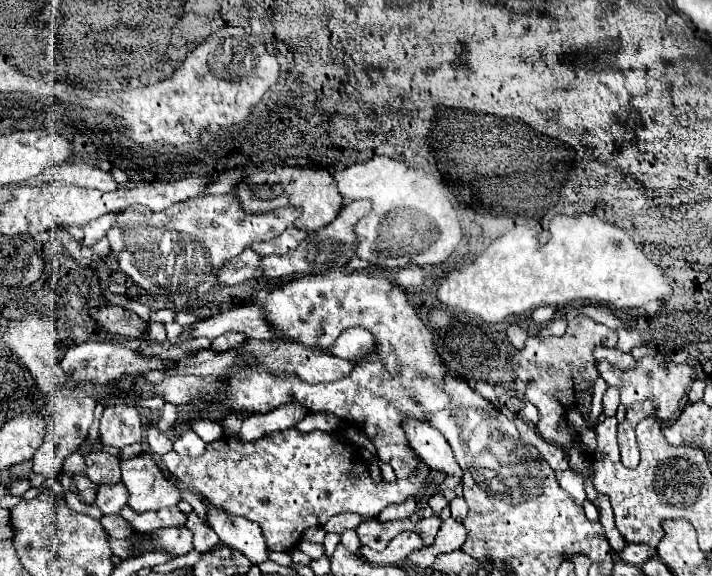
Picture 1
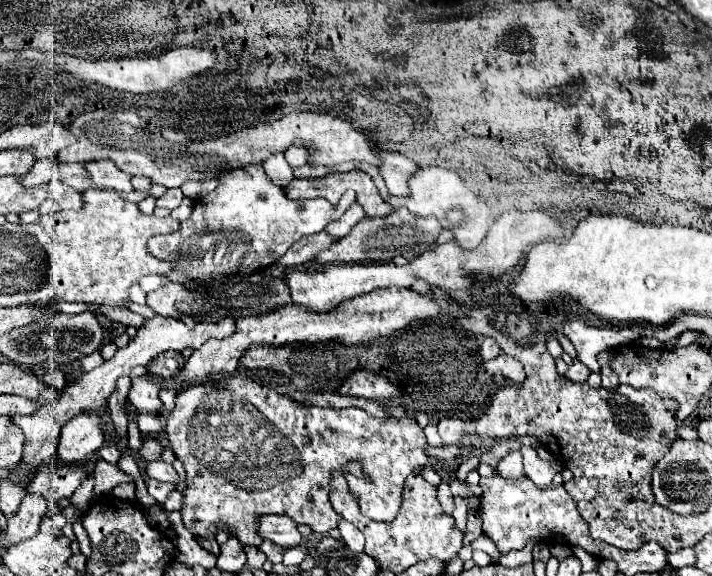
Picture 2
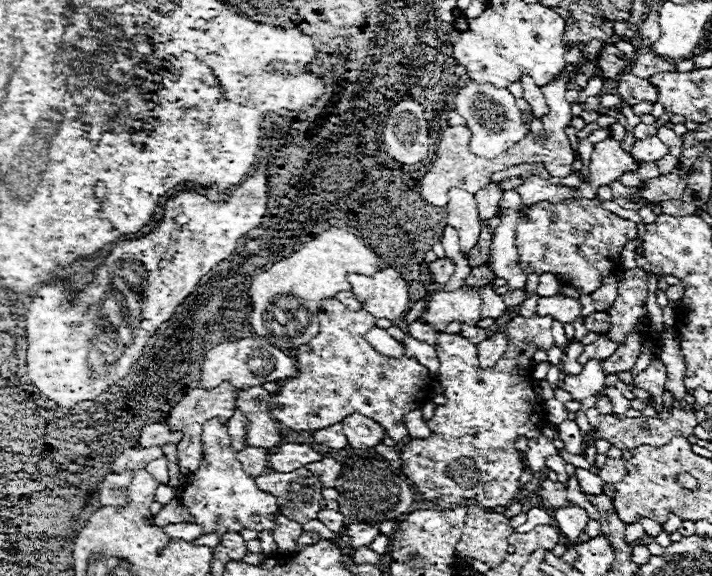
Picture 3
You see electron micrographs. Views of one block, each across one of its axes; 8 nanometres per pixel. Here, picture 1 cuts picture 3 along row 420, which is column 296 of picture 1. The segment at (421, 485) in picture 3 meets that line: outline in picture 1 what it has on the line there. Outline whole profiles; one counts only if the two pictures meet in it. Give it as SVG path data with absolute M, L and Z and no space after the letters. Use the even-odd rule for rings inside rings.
M228 412L222 418L222 428L224 434L220 440L208 444L206 452L202 456L178 456L174 450L162 456L162 466L180 484L186 484L188 488L194 488L202 498L210 500L212 504L224 508L226 512L234 516L244 516L252 522L258 522L266 544L270 550L286 552L298 544L302 538L304 530L310 526L324 526L332 516L352 512L360 516L370 516L376 518L380 510L384 510L390 504L400 504L409 497L416 497L421 493L424 486L430 480L430 468L420 459L420 463L414 474L409 479L397 479L396 482L386 482L382 480L380 484L372 482L370 478L370 468L364 460L359 458L354 460L352 447L356 445L345 439L341 439L330 434L330 432L300 432L296 428L292 430L282 430L282 432L270 432L264 434L258 440L244 442L240 440L240 424L248 416L248 412Z

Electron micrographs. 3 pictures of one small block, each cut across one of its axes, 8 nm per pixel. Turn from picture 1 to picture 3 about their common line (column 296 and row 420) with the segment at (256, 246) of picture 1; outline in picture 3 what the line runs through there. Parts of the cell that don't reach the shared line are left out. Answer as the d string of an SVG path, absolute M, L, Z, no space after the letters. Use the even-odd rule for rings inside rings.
M236 410L234 412L234 418L230 418L226 422L226 428L228 428L228 434L230 434L230 442L232 442L232 448L236 452L244 448L244 434L246 434L244 426L246 426L246 418L242 416L240 410Z

